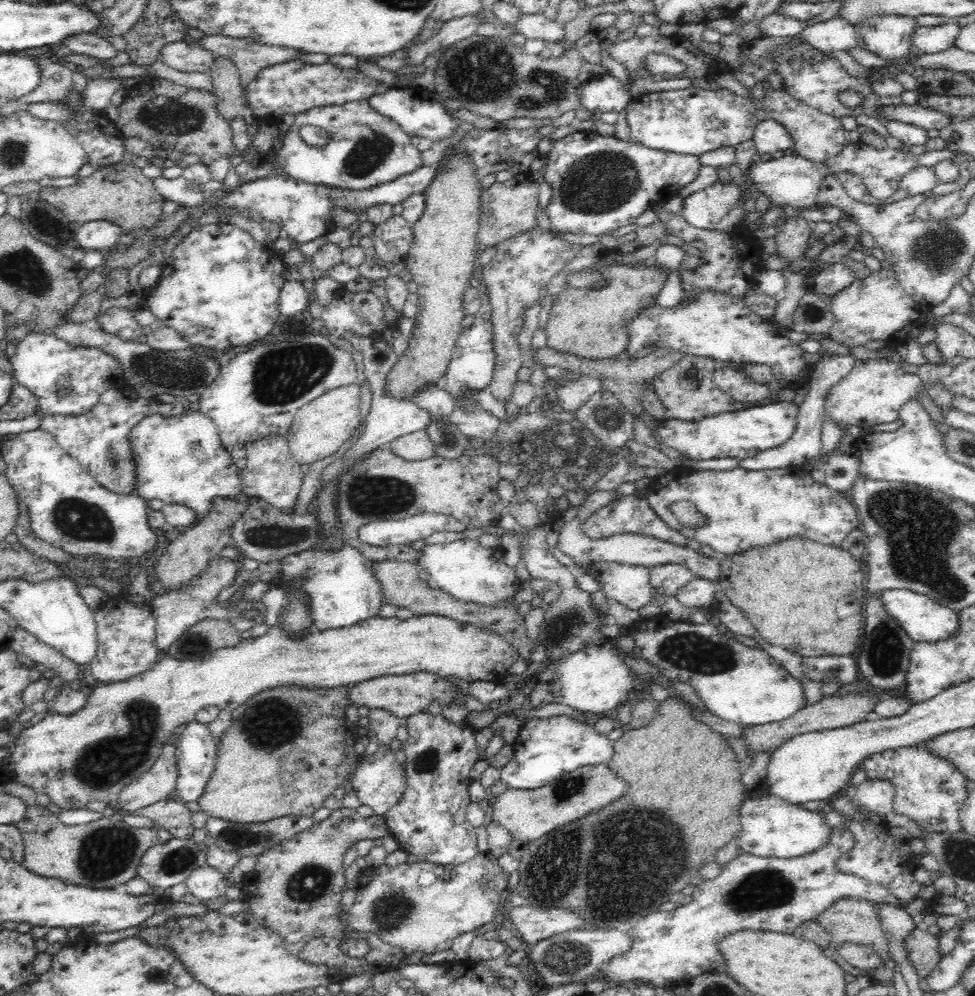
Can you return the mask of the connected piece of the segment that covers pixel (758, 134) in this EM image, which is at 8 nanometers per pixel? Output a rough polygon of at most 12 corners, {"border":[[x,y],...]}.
{"border":[[768,118],[756,124],[751,139],[761,155],[788,150],[787,128]]}

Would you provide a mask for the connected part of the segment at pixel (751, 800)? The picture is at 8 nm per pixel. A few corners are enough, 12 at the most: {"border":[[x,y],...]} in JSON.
{"border":[[772,794],[745,797],[739,852],[794,858],[832,829],[817,811]]}

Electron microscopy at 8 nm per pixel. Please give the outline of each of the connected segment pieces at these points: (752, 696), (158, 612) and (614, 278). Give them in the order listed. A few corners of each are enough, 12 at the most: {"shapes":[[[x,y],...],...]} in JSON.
{"shapes":[[[659,613],[636,657],[744,727],[790,718],[802,685],[710,622]],[[217,555],[200,579],[152,597],[156,649],[168,649],[207,618],[228,620],[217,603],[241,567]],[[610,265],[601,287],[563,285],[547,345],[592,360],[624,352],[626,324],[668,271]]]}

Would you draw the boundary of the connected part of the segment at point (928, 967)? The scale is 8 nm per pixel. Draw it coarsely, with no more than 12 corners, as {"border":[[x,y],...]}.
{"border":[[925,927],[906,936],[908,959],[922,980],[942,956],[939,936]]}

